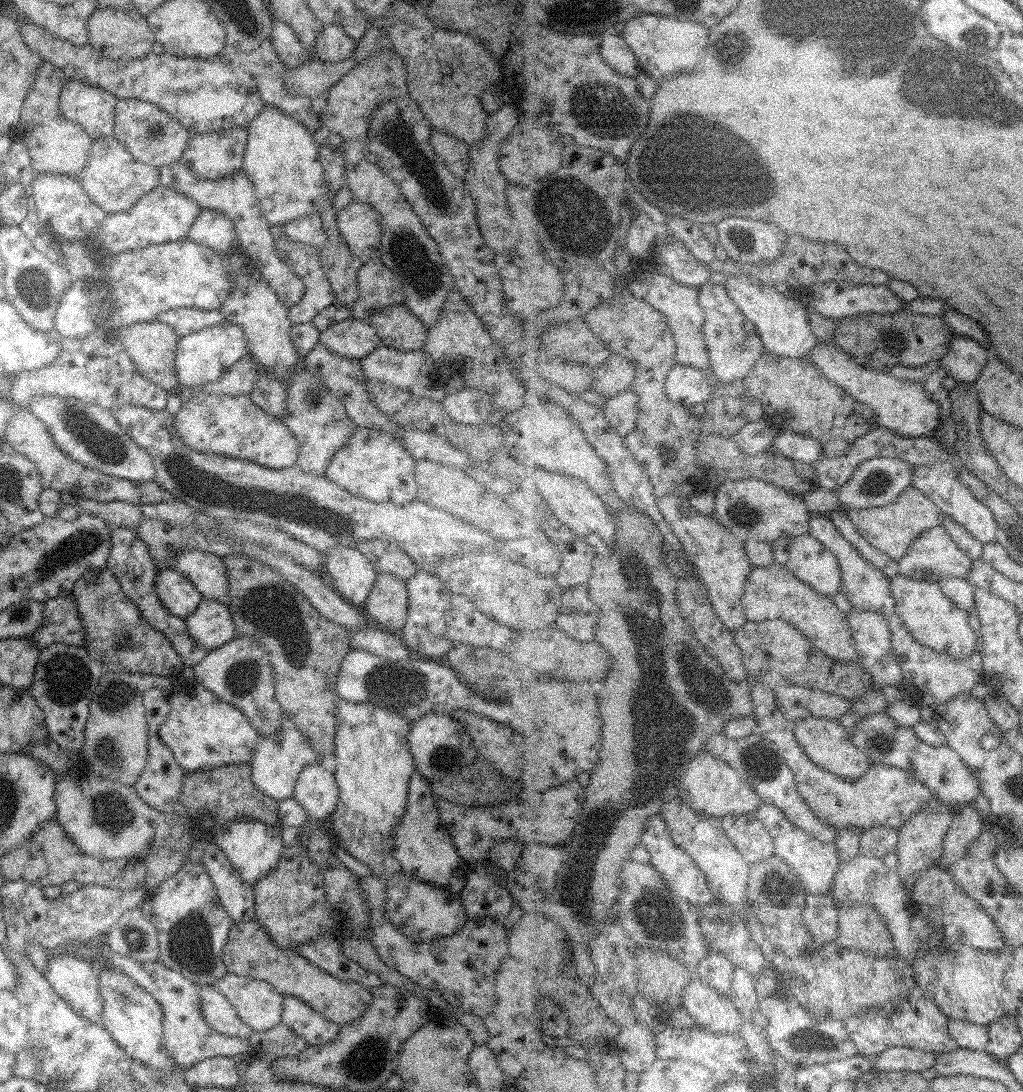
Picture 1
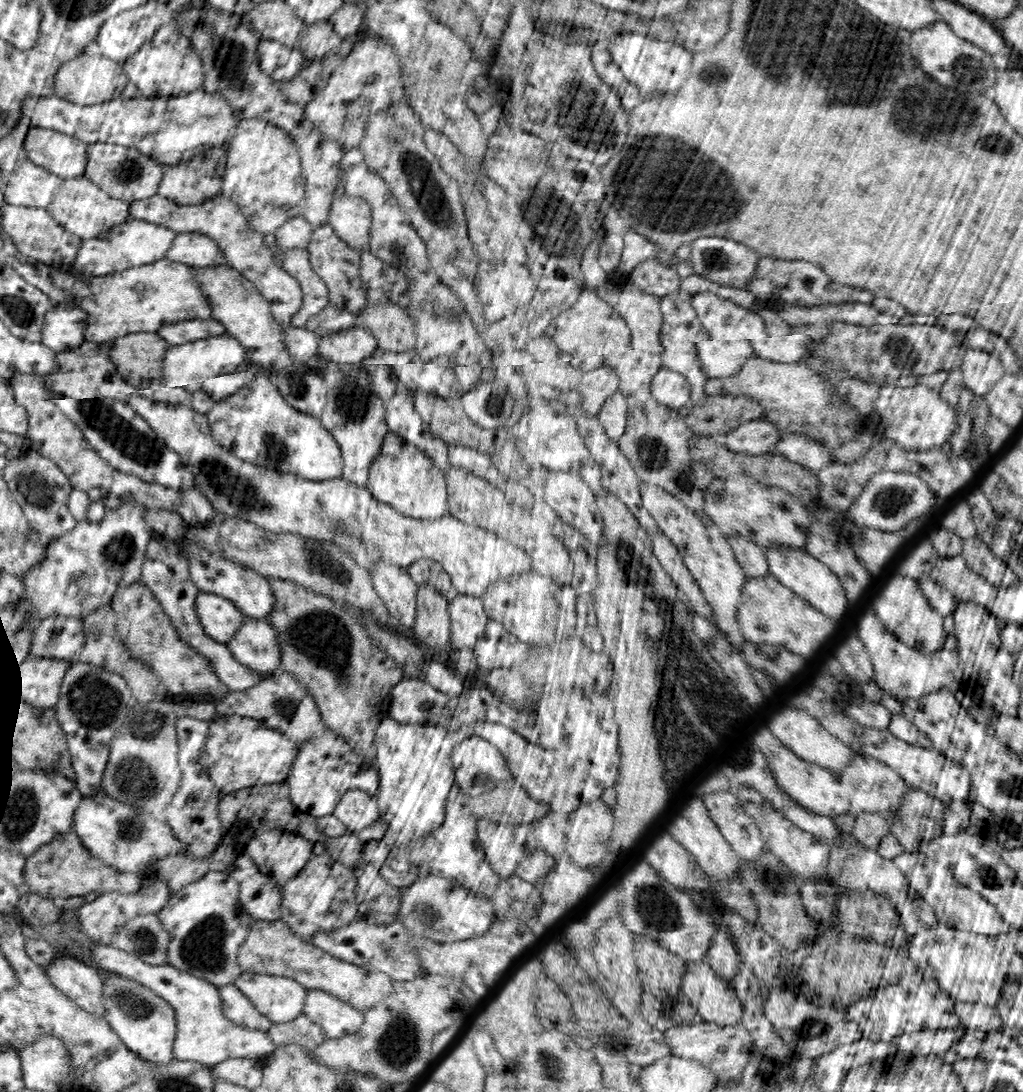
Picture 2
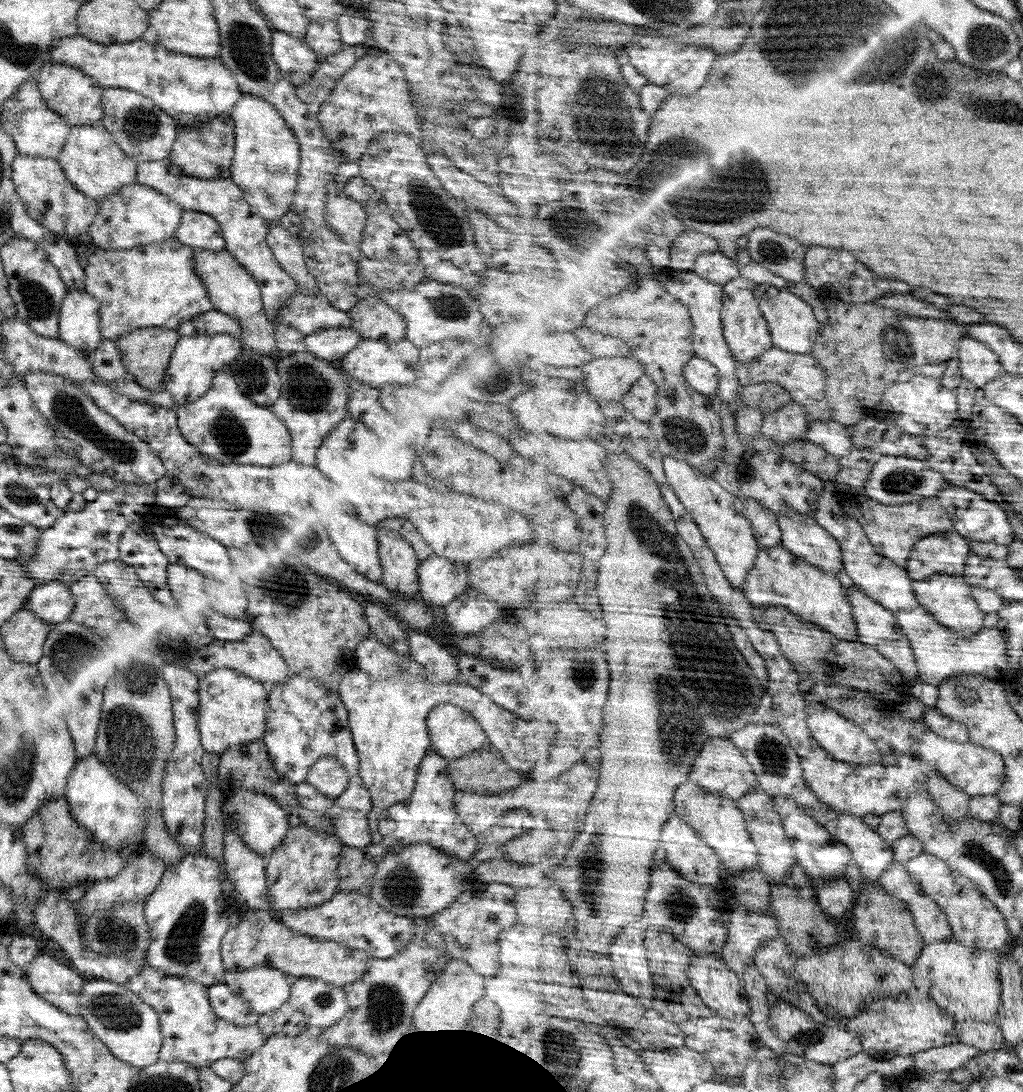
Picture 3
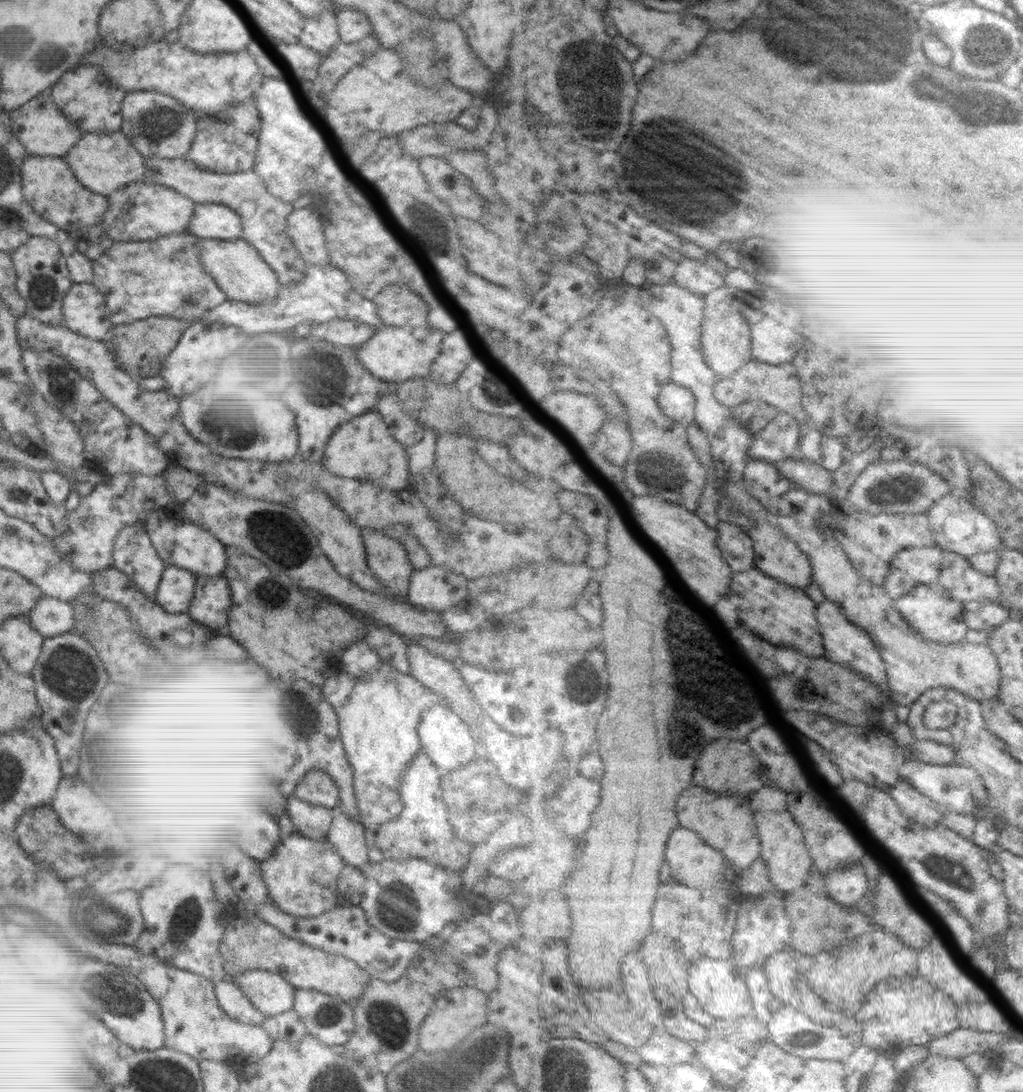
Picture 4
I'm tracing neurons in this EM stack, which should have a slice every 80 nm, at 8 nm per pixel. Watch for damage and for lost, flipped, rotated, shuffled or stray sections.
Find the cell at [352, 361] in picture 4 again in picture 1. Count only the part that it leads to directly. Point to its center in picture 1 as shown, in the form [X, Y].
[317, 421]

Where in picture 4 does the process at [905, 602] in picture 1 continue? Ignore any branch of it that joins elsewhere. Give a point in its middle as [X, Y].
[933, 611]

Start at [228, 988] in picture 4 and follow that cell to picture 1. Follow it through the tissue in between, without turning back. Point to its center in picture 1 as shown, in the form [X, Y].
[216, 1010]

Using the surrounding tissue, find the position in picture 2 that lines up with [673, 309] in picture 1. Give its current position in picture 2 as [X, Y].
[630, 316]

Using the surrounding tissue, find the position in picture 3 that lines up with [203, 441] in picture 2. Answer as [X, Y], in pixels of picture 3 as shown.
[174, 441]

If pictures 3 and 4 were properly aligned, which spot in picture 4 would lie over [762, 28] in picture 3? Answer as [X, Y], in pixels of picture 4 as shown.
[758, 5]

